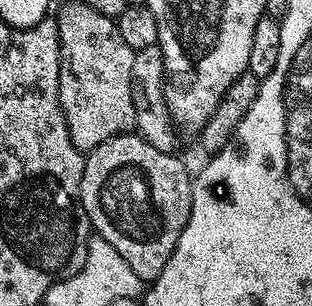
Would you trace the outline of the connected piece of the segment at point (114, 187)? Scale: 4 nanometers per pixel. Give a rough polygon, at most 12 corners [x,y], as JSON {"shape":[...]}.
{"shape":[[120,133],[88,150],[79,205],[151,283],[187,227],[180,156]]}

